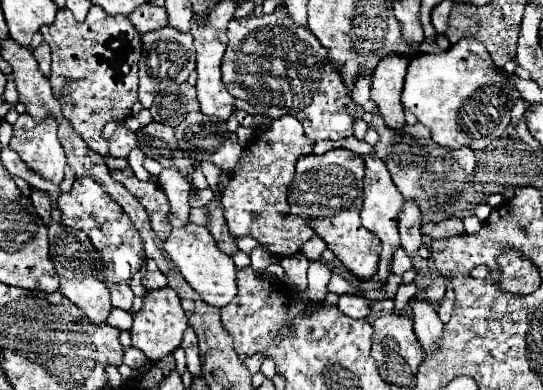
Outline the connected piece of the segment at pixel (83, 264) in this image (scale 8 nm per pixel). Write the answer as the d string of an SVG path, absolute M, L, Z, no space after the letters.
M51 220L47 232L49 232L49 242L51 242L49 254L53 260L53 266L59 274L59 280L61 280L59 292L65 298L69 298L75 306L79 306L91 322L95 322L95 324L105 322L105 318L109 316L113 306L111 306L109 290L99 278L103 264L99 260L97 250L93 248L93 244L87 240L87 234L81 230L73 230L69 226L63 226L61 222L55 222L55 220Z

